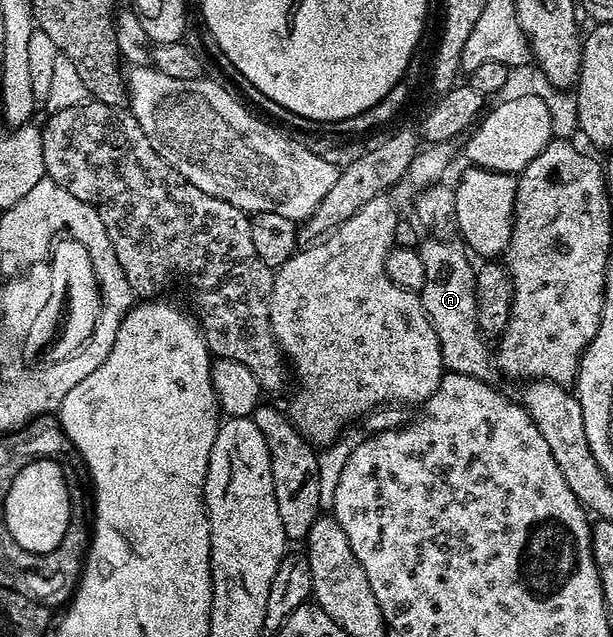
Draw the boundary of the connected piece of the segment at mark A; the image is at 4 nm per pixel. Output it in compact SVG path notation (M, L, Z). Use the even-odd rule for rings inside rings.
M424 238L417 248L421 265L425 265L425 285L421 292L423 308L433 325L433 333L437 333L444 368L450 373L461 373L465 377L494 384L497 359L492 348L491 351L487 348L483 340L486 339L484 332L479 329L479 301L475 297L476 268L473 263L471 267L472 256L468 248L452 239Z

